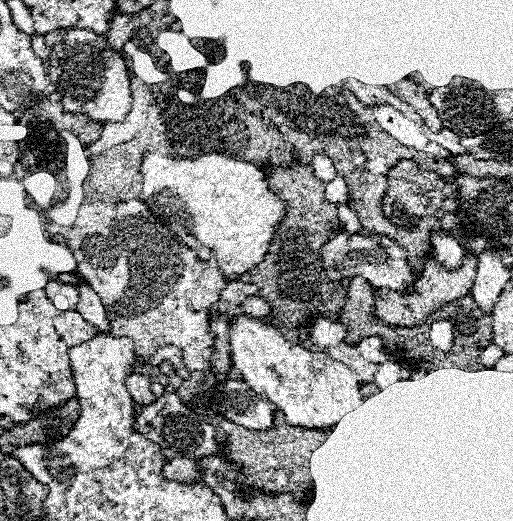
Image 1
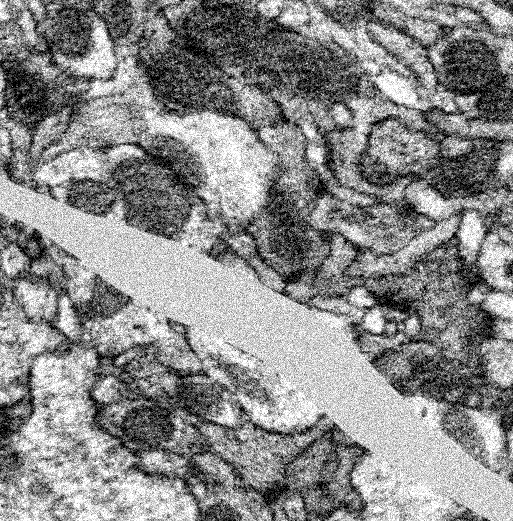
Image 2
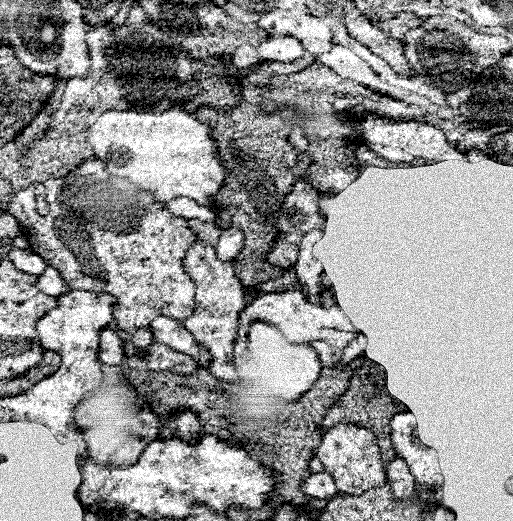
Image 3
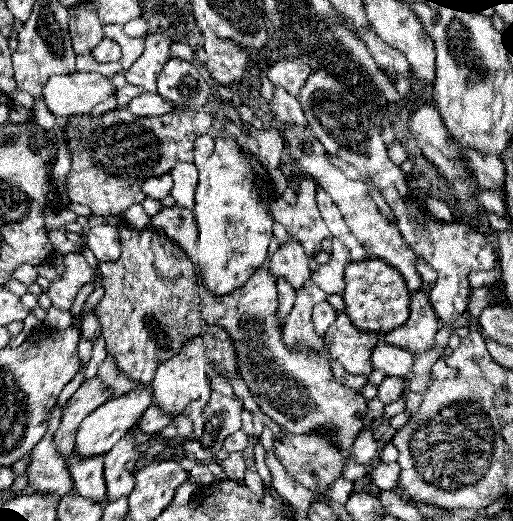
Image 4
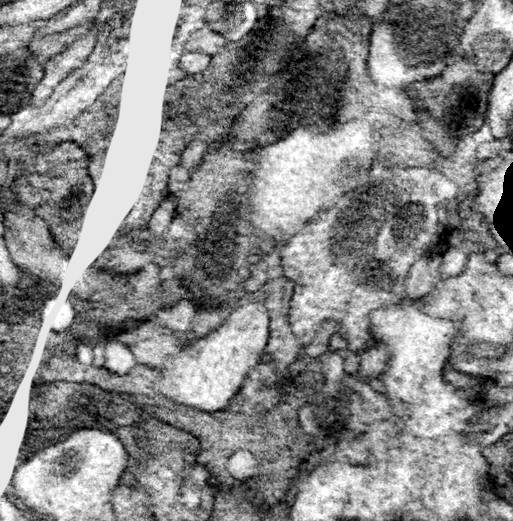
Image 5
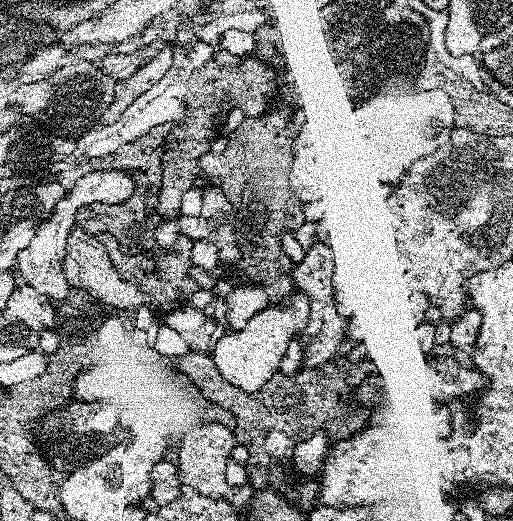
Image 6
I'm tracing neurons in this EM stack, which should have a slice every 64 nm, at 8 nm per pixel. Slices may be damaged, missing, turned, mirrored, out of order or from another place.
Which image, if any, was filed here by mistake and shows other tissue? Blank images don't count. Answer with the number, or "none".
4

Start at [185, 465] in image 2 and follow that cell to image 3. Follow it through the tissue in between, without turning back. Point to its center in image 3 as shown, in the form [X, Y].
[126, 455]

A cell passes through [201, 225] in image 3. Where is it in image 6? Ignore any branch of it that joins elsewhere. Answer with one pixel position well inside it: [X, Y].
[307, 234]

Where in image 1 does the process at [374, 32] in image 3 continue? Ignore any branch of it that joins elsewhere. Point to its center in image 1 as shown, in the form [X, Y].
[414, 95]

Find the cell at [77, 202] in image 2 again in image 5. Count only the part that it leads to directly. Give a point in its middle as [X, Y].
[355, 258]

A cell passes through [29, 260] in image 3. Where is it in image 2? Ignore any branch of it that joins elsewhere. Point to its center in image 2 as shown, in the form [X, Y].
[40, 302]

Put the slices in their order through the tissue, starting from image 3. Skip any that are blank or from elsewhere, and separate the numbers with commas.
3, 6, 5, 1, 2

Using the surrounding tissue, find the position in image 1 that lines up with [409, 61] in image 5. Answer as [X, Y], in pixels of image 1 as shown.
[90, 92]

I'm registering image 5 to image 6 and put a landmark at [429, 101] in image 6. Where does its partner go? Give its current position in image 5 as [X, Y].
[356, 129]

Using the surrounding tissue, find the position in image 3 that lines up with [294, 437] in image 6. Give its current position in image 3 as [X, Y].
[246, 447]

